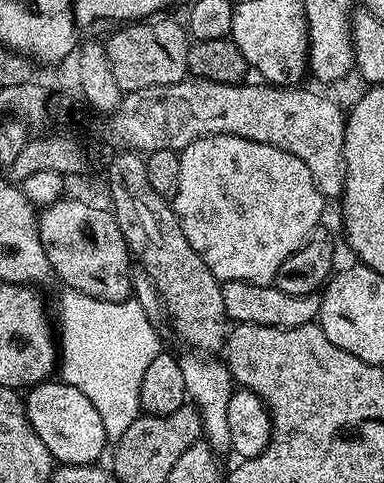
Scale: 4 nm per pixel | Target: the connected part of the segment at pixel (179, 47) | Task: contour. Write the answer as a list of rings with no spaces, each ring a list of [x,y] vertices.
[[[151,17],[146,21],[131,21],[120,31],[112,33],[105,39],[109,53],[109,65],[113,65],[113,74],[117,85],[125,93],[156,87],[157,85],[173,85],[188,78],[187,52],[192,40],[182,22],[174,23],[167,17]]]

